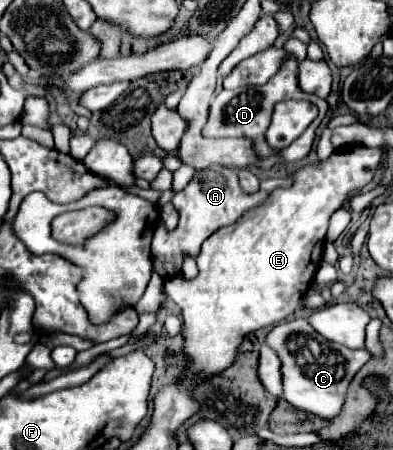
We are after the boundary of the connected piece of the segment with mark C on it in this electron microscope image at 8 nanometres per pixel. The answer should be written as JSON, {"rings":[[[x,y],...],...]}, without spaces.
{"rings":[[[294,318],[276,324],[268,332],[266,344],[278,354],[282,364],[282,398],[294,408],[316,414],[320,418],[332,418],[336,416],[336,412],[340,412],[348,382],[370,358],[370,352],[366,348],[348,350],[346,346],[320,338],[320,334],[308,324],[306,318]]]}

